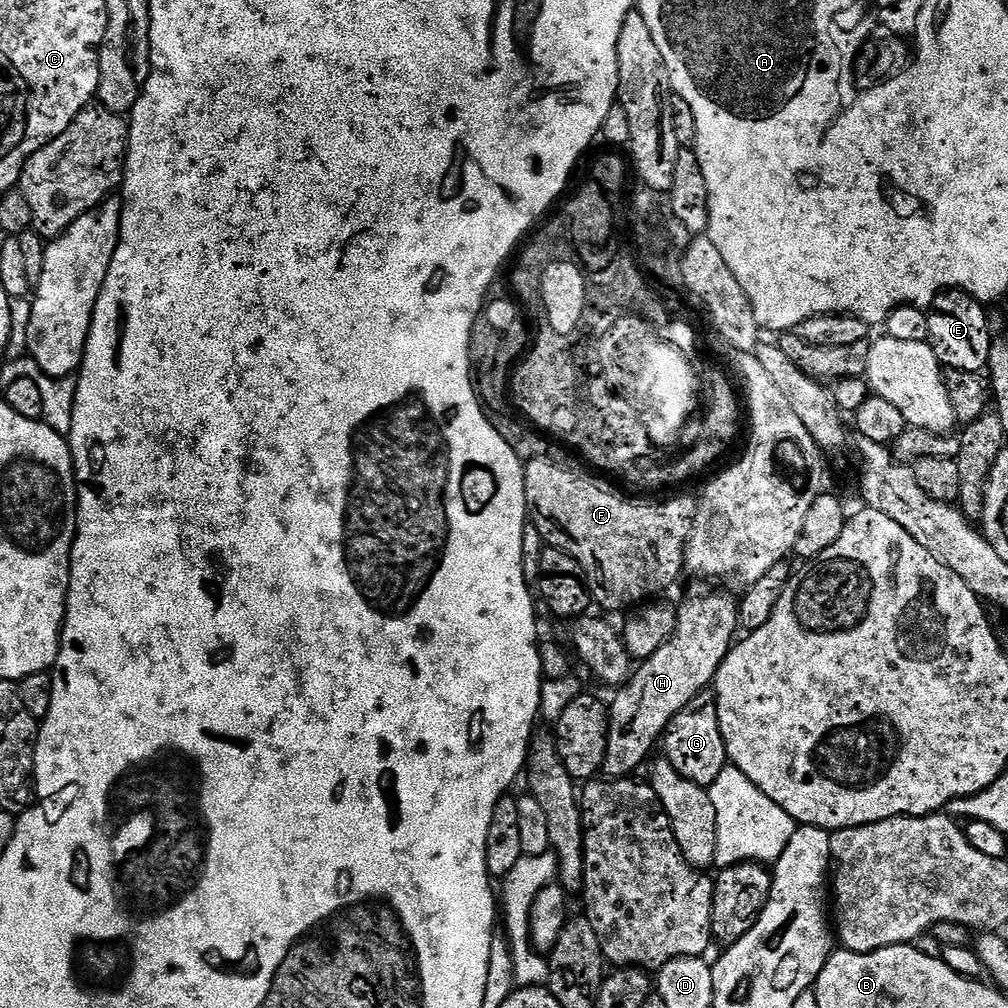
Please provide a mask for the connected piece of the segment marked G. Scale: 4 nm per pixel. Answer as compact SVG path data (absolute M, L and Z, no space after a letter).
M705 690L700 692L698 698L690 698L690 703L687 706L682 706L682 710L678 710L678 714L674 714L667 732L662 737L663 748L663 759L668 760L670 766L674 766L674 770L678 770L678 774L682 774L682 778L690 778L690 782L694 782L698 786L706 789L711 788L713 782L718 778L718 774L722 774L722 770L729 767L730 764L726 742L722 738L722 730L718 722L715 691Z

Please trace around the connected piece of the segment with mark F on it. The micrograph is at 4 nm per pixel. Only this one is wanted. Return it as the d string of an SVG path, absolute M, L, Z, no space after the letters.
M552 460L527 461L524 464L524 485L528 519L547 547L562 550L580 563L597 605L601 604L608 612L620 612L623 608L632 610L659 597L656 595L666 591L685 569L684 547L692 532L697 501L693 497L691 500L688 496L676 496L665 504L639 504L623 496L614 485L599 480L604 478L588 472L571 472Z

